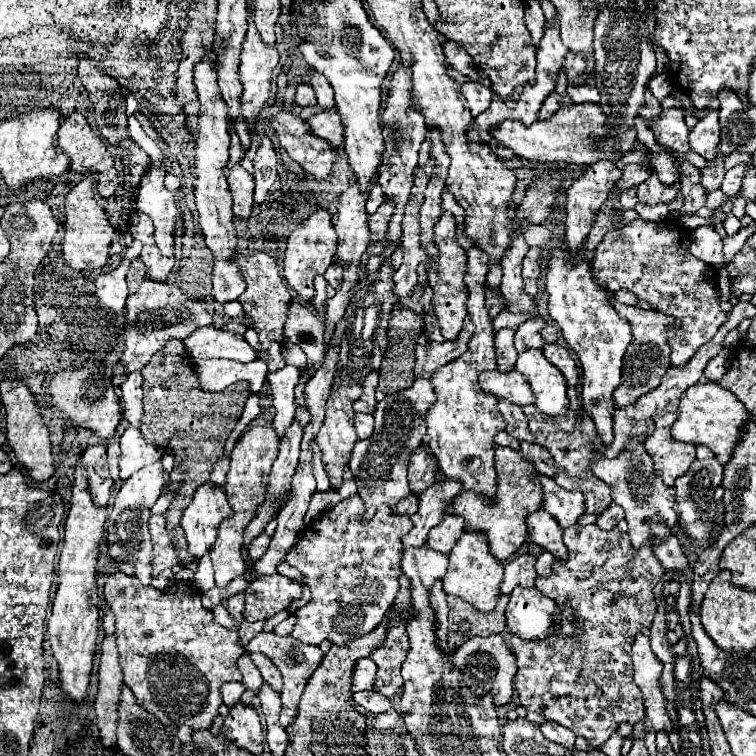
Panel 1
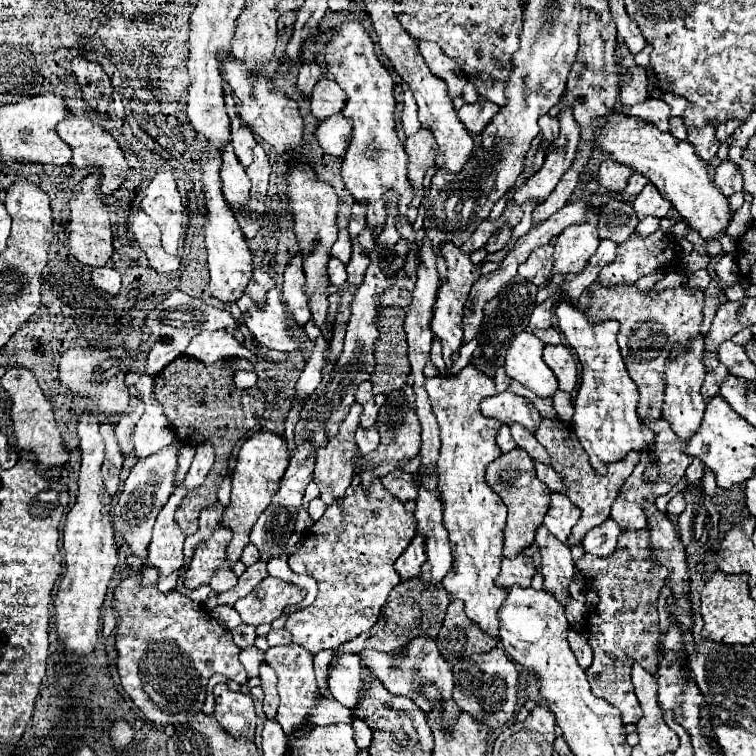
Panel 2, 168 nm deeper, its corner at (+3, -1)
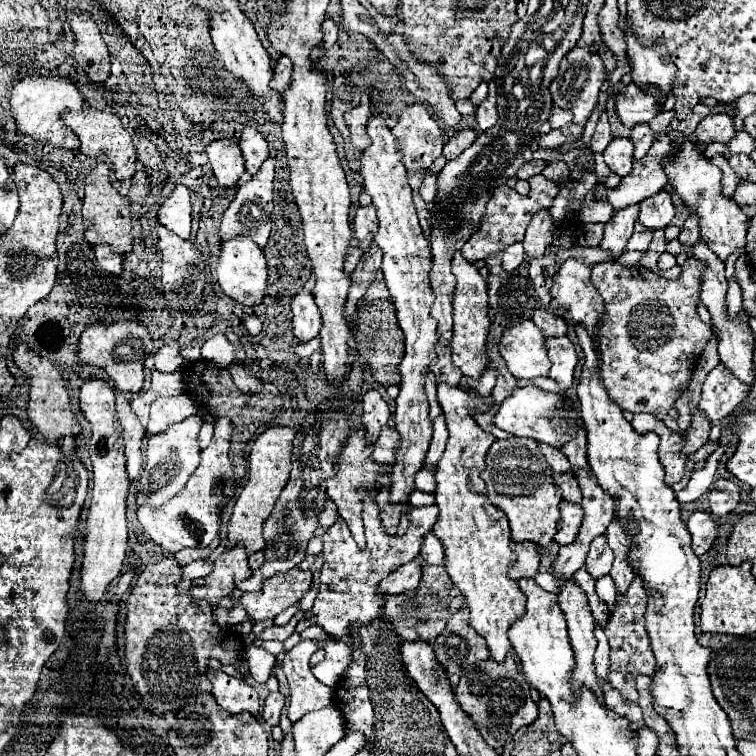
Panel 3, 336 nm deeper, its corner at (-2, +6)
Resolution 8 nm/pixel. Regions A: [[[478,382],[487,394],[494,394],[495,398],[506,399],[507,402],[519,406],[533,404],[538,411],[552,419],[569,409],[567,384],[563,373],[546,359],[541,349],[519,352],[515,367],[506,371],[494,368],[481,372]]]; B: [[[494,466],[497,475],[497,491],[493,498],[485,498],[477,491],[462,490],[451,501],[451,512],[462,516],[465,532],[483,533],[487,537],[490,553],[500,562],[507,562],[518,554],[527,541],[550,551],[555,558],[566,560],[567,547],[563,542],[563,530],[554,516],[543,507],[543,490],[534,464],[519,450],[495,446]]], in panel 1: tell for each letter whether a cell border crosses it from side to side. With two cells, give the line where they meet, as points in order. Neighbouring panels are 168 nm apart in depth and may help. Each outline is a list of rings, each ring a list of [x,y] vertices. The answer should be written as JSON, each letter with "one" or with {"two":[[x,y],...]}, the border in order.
{"A":{"two":[[515,365],[515,368],[528,384],[533,395],[533,404]]},"B":{"two":[[542,506],[530,512],[525,518],[528,540]]}}

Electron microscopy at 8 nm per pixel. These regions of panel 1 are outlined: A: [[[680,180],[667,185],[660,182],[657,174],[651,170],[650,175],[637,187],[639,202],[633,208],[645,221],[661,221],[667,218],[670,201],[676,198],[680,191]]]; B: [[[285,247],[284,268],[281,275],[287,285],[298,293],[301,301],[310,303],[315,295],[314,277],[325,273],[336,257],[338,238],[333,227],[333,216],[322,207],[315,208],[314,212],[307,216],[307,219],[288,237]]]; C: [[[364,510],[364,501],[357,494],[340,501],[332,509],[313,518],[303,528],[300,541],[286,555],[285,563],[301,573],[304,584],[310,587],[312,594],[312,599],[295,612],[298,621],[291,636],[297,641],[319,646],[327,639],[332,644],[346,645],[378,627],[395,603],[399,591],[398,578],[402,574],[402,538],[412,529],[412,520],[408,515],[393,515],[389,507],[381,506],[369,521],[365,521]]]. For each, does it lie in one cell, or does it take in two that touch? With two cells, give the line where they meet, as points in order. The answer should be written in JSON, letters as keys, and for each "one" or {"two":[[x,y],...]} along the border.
{"A":{"two":[[639,202],[649,205],[655,205],[660,201],[668,202]]},"B":"one","C":"one"}

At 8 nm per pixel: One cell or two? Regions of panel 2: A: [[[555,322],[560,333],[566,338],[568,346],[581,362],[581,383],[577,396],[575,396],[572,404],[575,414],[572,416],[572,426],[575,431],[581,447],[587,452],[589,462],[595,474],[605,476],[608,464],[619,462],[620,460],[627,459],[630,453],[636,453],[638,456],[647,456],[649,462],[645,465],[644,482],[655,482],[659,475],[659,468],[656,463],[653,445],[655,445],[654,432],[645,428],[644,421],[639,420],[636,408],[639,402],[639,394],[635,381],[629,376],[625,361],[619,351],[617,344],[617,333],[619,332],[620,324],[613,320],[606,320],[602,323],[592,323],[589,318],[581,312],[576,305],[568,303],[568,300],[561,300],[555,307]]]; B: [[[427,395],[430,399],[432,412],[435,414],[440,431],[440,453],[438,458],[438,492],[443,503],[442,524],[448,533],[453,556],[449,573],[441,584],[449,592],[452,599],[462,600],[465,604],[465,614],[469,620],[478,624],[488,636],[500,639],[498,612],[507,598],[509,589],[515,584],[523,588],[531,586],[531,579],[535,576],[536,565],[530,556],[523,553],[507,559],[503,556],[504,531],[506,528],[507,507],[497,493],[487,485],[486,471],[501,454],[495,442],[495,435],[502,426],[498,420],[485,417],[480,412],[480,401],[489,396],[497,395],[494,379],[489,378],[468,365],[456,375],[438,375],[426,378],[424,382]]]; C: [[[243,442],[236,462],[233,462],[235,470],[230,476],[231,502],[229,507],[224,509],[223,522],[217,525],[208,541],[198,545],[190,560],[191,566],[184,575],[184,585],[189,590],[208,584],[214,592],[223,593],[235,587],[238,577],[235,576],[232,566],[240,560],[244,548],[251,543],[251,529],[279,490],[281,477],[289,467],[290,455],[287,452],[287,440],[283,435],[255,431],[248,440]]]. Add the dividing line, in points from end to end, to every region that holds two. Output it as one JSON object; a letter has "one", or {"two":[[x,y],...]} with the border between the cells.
{"A":"one","B":{"two":[[503,556],[494,582],[508,589]]},"C":{"two":[[220,525],[231,532],[231,539],[226,546],[225,563],[208,584]]}}

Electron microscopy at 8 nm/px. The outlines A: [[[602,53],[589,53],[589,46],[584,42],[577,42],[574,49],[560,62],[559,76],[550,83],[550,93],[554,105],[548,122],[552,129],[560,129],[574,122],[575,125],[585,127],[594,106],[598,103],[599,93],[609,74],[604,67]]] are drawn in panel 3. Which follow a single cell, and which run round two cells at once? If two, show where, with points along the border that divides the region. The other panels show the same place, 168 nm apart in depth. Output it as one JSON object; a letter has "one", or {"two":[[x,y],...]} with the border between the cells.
{"A":{"two":[[554,105],[556,104],[568,111],[573,121]]}}

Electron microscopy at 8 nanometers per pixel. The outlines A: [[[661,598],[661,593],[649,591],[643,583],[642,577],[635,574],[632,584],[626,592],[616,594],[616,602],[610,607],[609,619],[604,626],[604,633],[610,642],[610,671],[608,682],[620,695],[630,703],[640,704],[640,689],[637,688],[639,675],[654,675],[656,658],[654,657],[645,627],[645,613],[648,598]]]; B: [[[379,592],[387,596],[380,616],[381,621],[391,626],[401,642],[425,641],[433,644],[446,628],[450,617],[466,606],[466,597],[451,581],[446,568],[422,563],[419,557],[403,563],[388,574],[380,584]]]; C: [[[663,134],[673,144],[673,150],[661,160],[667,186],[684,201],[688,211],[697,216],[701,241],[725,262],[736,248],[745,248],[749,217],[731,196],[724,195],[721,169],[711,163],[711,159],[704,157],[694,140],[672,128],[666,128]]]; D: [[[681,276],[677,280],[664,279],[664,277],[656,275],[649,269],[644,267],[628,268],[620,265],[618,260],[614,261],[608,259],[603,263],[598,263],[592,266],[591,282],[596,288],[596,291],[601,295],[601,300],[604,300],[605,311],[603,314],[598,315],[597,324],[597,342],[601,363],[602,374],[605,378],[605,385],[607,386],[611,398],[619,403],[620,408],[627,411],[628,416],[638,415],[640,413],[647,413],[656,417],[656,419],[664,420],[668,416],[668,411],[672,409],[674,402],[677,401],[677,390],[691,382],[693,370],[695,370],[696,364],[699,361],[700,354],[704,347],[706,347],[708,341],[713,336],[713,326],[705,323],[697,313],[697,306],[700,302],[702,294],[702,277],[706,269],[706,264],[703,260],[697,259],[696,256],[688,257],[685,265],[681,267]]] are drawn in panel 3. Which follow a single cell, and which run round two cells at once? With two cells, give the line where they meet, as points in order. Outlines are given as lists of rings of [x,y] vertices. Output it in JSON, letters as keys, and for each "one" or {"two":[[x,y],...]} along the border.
{"A":"one","B":{"two":[[423,563],[418,584],[414,589],[408,589],[387,596]]},"C":"one","D":"one"}

